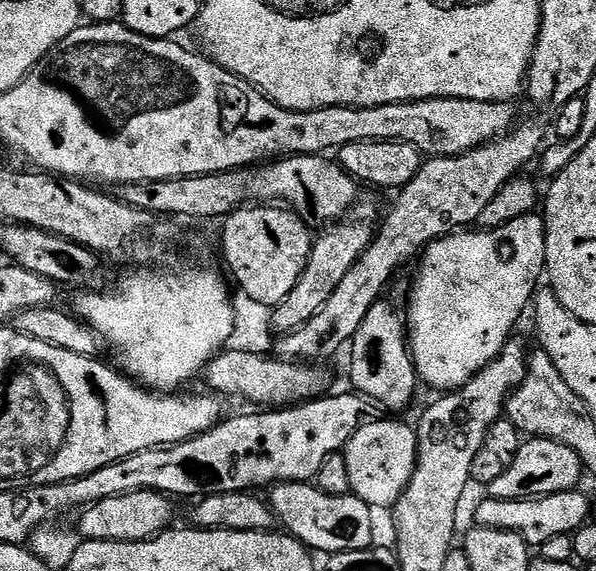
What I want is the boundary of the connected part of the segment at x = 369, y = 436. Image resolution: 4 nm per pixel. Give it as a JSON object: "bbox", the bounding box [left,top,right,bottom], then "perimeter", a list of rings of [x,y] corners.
{"bbox":[341,417,419,509],"perimeter":[[[391,417],[383,418],[387,419],[376,418],[363,423],[341,452],[345,469],[349,469],[351,494],[365,501],[372,509],[394,508],[413,477],[419,456],[416,428],[412,424],[410,427],[407,423],[394,423]]]}

